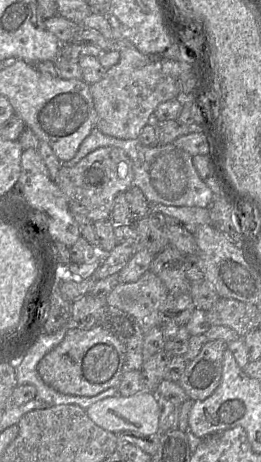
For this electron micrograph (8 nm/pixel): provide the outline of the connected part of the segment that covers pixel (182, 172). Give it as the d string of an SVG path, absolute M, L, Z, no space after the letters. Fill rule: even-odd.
M96 127L83 140L75 156L62 166L73 167L89 153L101 147L116 147L124 151L132 162L132 186L138 187L148 203L159 203L174 207L201 207L208 208L214 201L214 194L205 182L199 177L193 166L192 156L177 148L173 143L166 145L145 146L138 139L117 139L100 132Z

